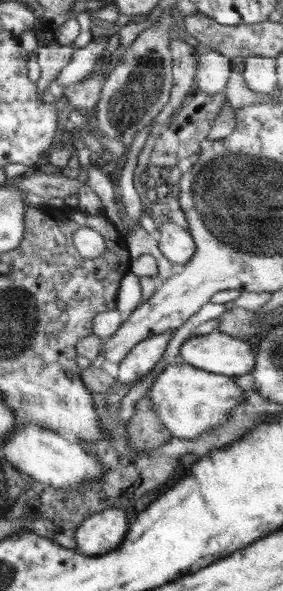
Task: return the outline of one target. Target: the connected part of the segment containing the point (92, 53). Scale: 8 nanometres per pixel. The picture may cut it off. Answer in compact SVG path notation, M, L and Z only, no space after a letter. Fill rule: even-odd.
M104 37L91 40L84 48L79 48L74 51L71 61L61 70L61 73L56 77L56 82L65 89L70 83L83 80L85 76L92 72L92 69L99 59L99 55L105 51L108 39Z

